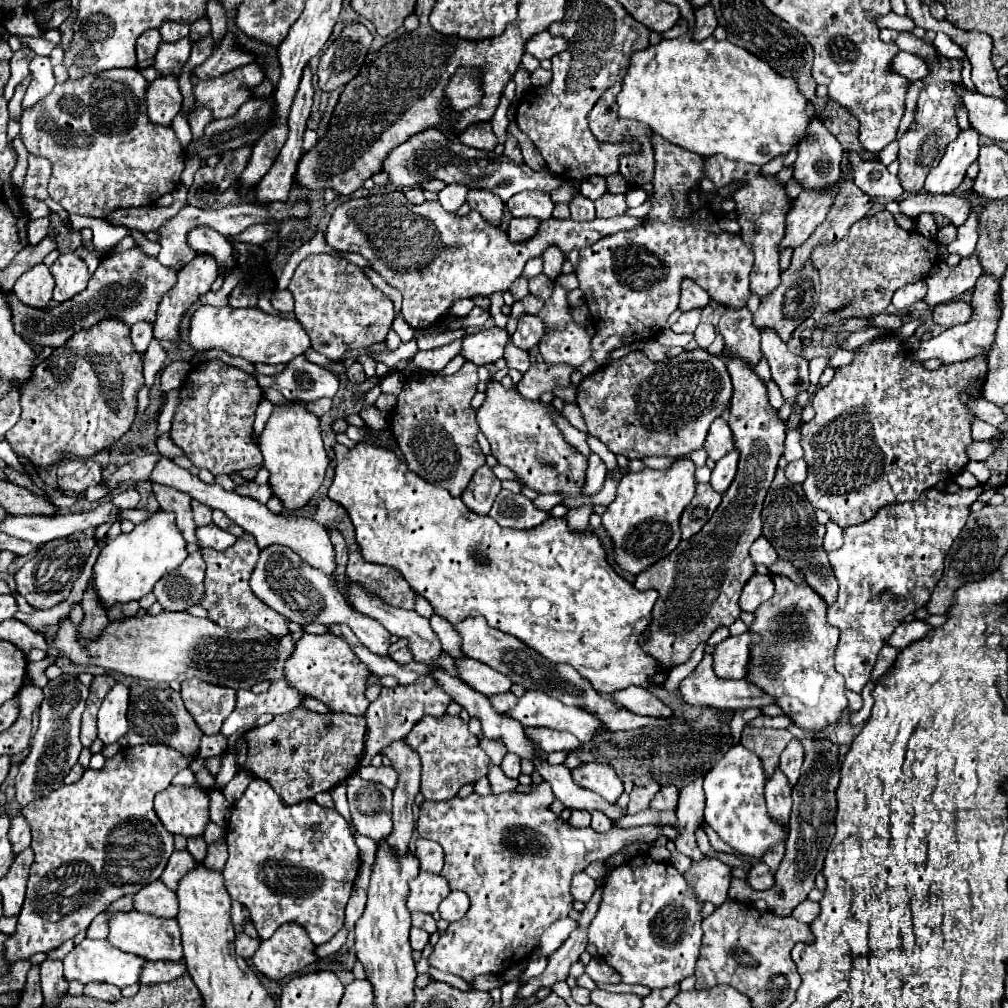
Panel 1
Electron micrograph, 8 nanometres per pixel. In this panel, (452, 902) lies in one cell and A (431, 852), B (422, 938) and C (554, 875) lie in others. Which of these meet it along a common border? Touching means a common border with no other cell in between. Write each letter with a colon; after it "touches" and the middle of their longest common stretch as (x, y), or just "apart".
A: apart
B: apart
C: touches (468, 903)

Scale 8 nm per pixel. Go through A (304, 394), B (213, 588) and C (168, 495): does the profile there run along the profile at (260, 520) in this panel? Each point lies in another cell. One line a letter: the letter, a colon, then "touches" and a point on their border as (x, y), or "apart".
A: apart
B: touches (254, 539)
C: touches (173, 487)

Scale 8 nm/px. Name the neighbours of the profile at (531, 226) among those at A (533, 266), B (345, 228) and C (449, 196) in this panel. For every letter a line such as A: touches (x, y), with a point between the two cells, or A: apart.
A: apart
B: touches (524, 240)
C: apart

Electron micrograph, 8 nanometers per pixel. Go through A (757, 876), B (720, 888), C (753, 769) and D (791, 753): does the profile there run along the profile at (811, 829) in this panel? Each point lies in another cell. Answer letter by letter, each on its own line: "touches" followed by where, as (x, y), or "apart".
A: touches (774, 882)
B: touches (728, 888)
C: touches (786, 834)
D: touches (802, 763)

